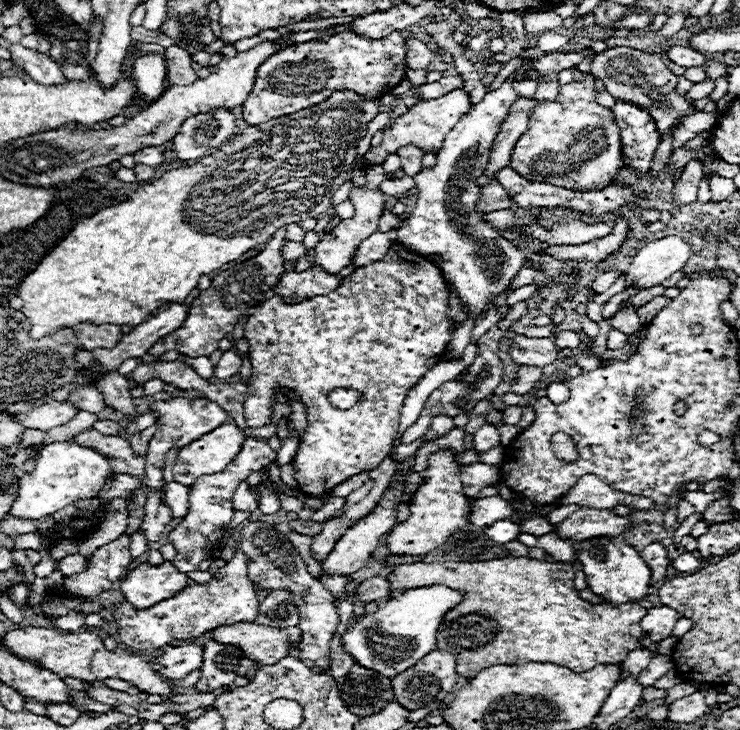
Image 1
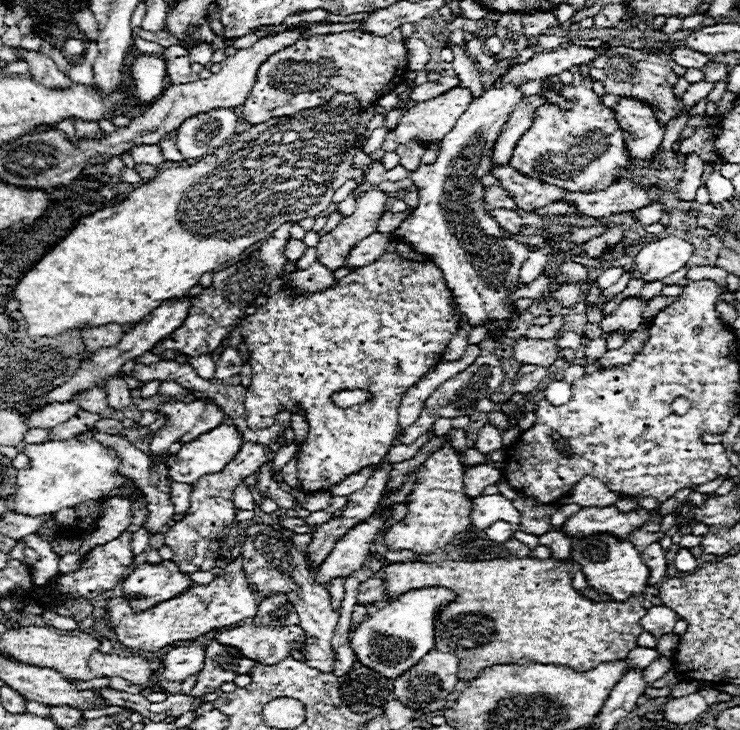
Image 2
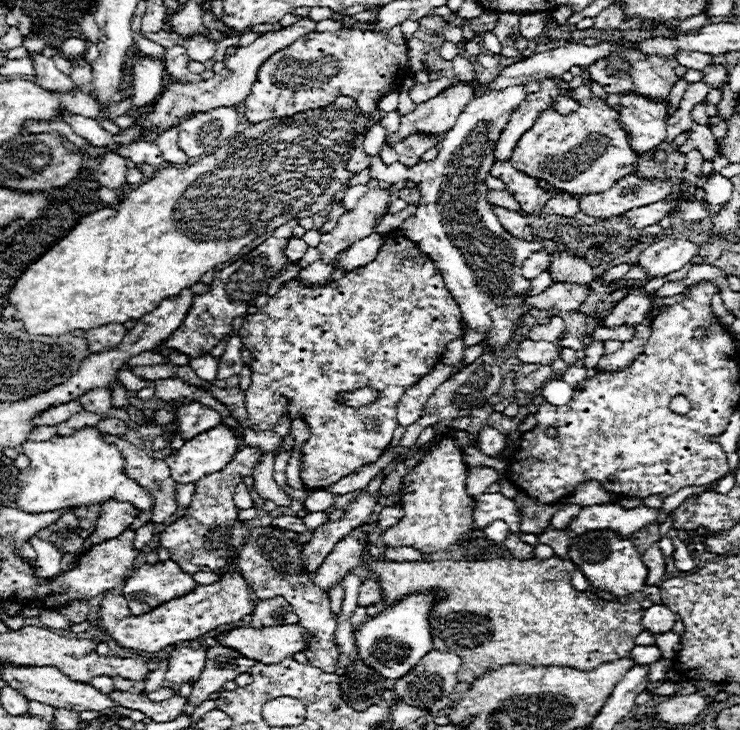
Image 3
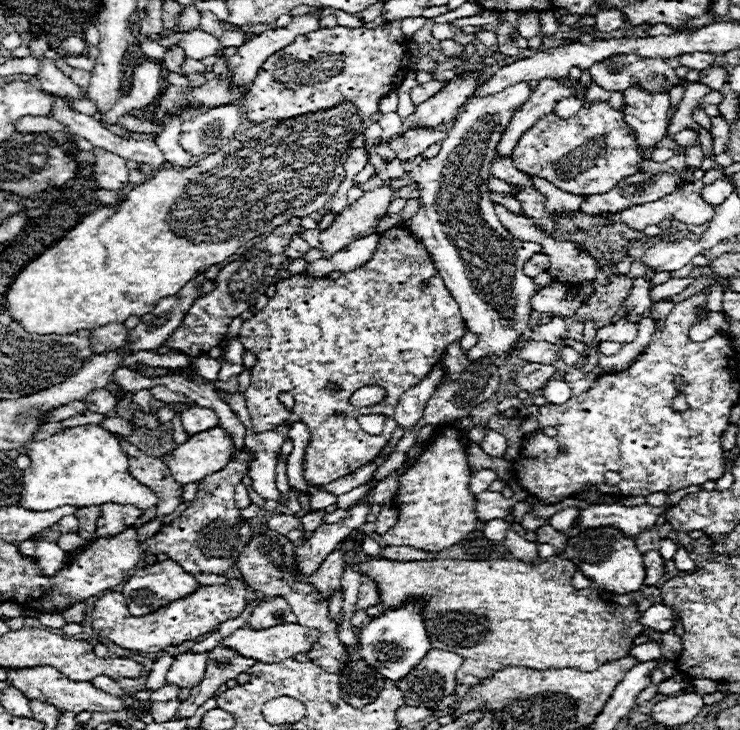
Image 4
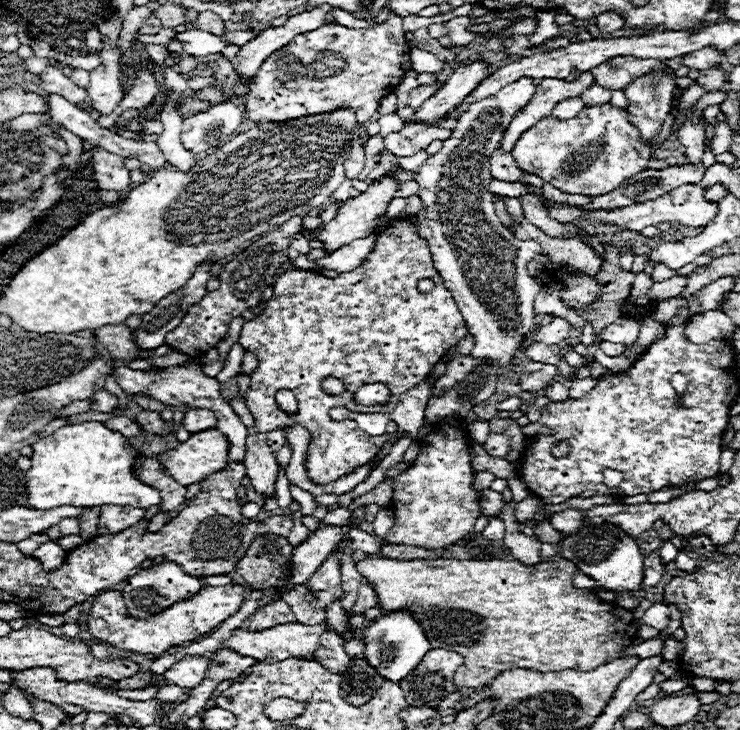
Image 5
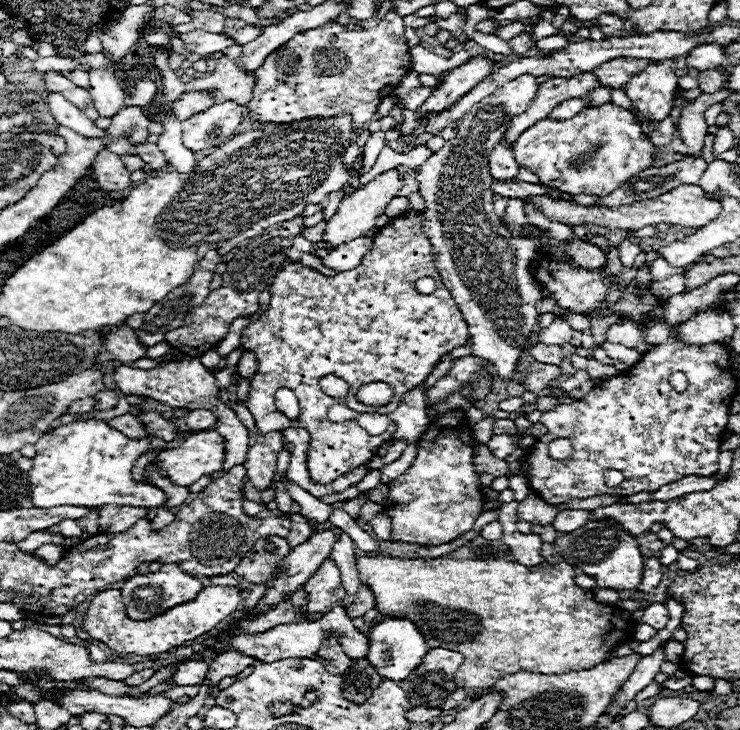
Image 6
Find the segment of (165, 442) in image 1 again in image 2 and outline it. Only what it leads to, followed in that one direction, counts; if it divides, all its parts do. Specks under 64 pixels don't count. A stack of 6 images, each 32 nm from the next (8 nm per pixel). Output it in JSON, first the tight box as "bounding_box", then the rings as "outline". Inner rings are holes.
{"bounding_box":[150,400,224,454],"outline":[[[170,400],[164,402],[158,410],[168,414],[168,422],[152,438],[150,450],[154,454],[166,452],[170,444],[176,440],[186,444],[224,422],[224,412],[218,406],[206,404],[202,400],[194,400],[194,402]]]}

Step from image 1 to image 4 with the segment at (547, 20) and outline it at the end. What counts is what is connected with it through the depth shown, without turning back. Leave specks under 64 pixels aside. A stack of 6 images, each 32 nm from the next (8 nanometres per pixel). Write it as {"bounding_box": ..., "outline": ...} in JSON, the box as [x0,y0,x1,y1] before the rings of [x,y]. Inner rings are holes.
{"bounding_box":[516,12,540,36],"outline":[[[532,12],[532,14],[524,14],[520,16],[518,20],[518,28],[516,28],[522,36],[536,36],[538,30],[540,30],[540,18],[538,18],[538,12]]]}

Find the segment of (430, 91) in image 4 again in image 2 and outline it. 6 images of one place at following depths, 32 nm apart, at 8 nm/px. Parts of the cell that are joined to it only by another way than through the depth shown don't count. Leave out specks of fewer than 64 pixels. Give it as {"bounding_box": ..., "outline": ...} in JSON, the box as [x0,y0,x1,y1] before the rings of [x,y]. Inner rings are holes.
{"bounding_box":[410,76,460,102],"outline":[[[446,76],[446,78],[440,78],[440,80],[436,80],[436,82],[426,82],[426,84],[420,84],[420,86],[412,88],[410,98],[412,98],[414,102],[426,102],[426,100],[430,100],[430,98],[436,98],[436,96],[448,92],[450,88],[454,88],[454,86],[458,86],[458,84],[460,84],[458,78]]]}

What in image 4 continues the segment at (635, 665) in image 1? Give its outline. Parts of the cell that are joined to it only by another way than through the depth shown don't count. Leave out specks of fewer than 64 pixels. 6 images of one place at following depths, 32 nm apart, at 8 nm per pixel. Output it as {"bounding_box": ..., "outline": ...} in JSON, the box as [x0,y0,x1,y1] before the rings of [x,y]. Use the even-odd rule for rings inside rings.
{"bounding_box":[628,640,660,662],"outline":[[[650,640],[650,642],[646,642],[646,644],[632,646],[628,656],[634,656],[634,658],[636,658],[636,660],[640,660],[640,662],[644,662],[644,660],[654,660],[654,658],[660,658],[660,644],[658,644],[656,640]]]}

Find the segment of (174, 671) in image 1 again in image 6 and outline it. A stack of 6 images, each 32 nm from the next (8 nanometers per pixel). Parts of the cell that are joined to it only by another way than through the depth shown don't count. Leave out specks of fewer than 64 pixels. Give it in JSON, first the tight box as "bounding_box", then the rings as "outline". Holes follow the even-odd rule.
{"bounding_box":[170,660,208,686],"outline":[[[186,660],[178,666],[176,674],[170,680],[174,680],[178,686],[194,686],[206,678],[206,672],[208,672],[206,660]]]}

